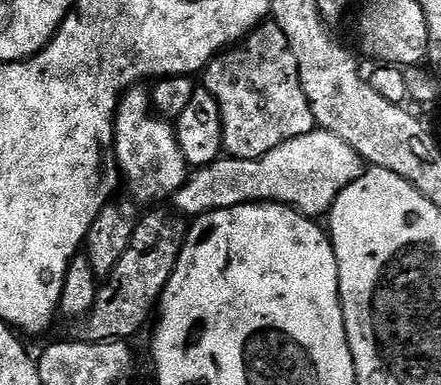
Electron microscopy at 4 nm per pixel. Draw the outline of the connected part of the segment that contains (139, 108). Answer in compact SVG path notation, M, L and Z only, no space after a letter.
M131 87L123 92L119 100L118 112L114 114L114 160L121 180L124 185L126 181L127 191L135 197L133 200L139 206L141 206L140 204L149 206L151 203L161 202L158 201L161 197L173 198L179 187L186 182L188 166L180 151L175 126L169 120L158 116L150 104L150 94L145 88Z

